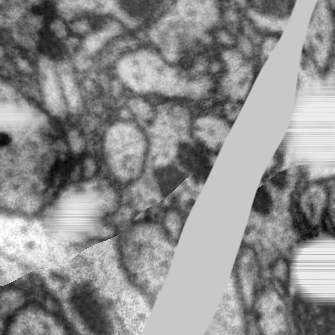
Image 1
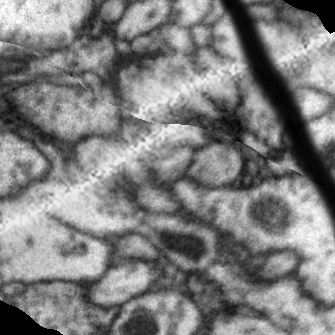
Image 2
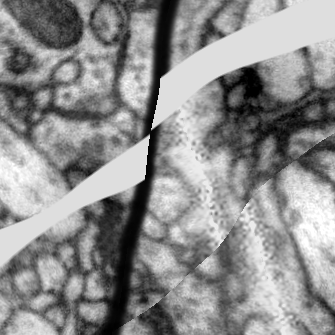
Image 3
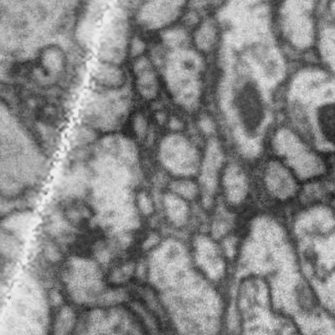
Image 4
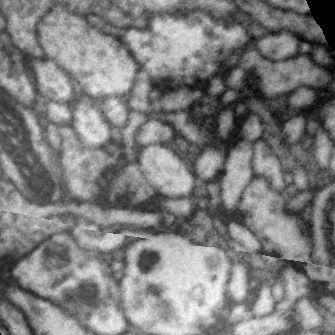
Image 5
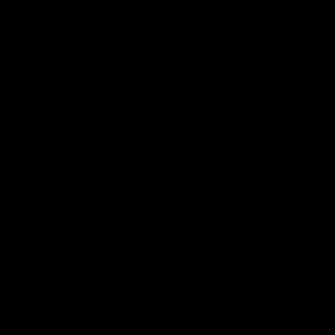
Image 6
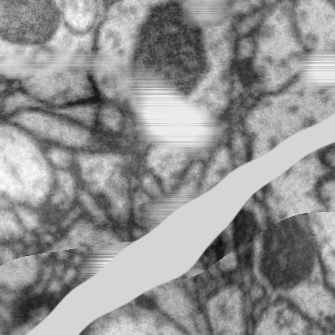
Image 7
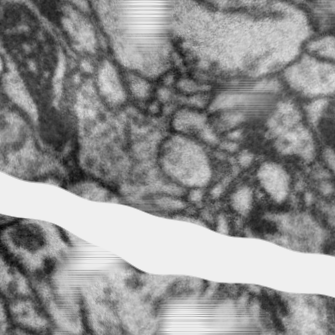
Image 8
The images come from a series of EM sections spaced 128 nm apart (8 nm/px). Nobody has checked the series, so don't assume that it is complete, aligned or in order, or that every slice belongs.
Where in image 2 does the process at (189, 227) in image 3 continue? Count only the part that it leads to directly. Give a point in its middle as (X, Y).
(169, 165)

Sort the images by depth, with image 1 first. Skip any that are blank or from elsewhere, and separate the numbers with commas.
1, 8, 5, 4, 2, 3, 7

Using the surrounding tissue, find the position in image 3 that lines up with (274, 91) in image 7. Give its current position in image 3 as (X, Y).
(276, 110)

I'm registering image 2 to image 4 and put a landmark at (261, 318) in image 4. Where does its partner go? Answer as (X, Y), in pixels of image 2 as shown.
(6, 164)

